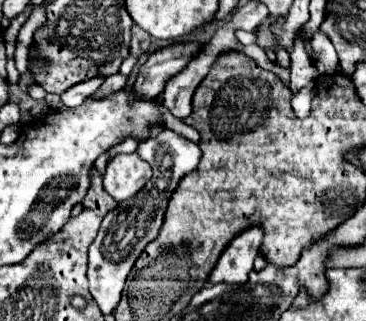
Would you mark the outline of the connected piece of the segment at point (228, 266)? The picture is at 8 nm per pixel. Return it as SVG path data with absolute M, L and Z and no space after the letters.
M252 226L242 234L238 234L218 258L218 264L210 274L210 282L224 282L224 284L246 282L250 270L254 268L254 258L258 256L262 236L264 234L260 226Z

